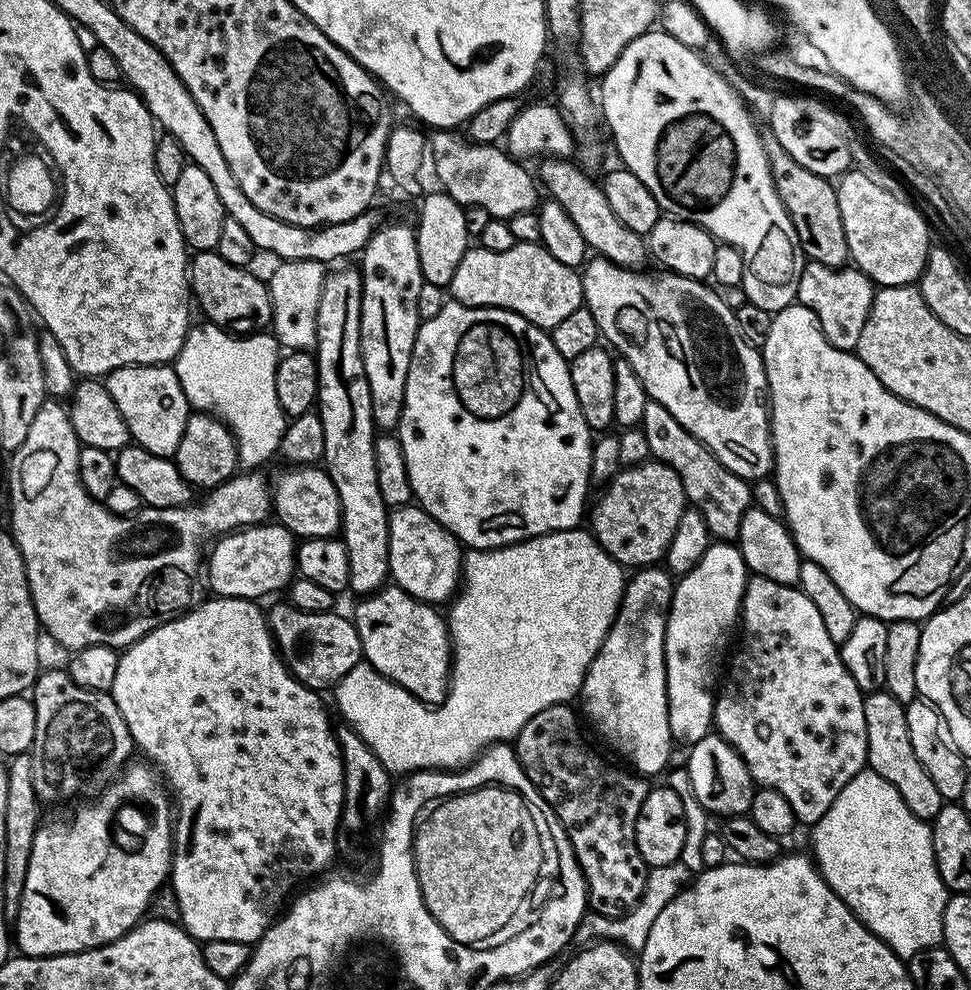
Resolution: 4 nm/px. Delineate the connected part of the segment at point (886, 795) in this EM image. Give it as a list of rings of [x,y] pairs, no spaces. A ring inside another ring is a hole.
[[[865,770],[860,772],[834,798],[834,806],[822,814],[818,823],[811,825],[812,849],[817,868],[822,878],[850,906],[850,910],[862,921],[874,935],[882,938],[894,954],[901,958],[911,958],[927,948],[935,948],[944,938],[944,911],[950,899],[938,874],[934,862],[932,845],[932,825],[927,820],[918,818],[902,802],[902,794],[894,790],[886,778],[878,773]]]

